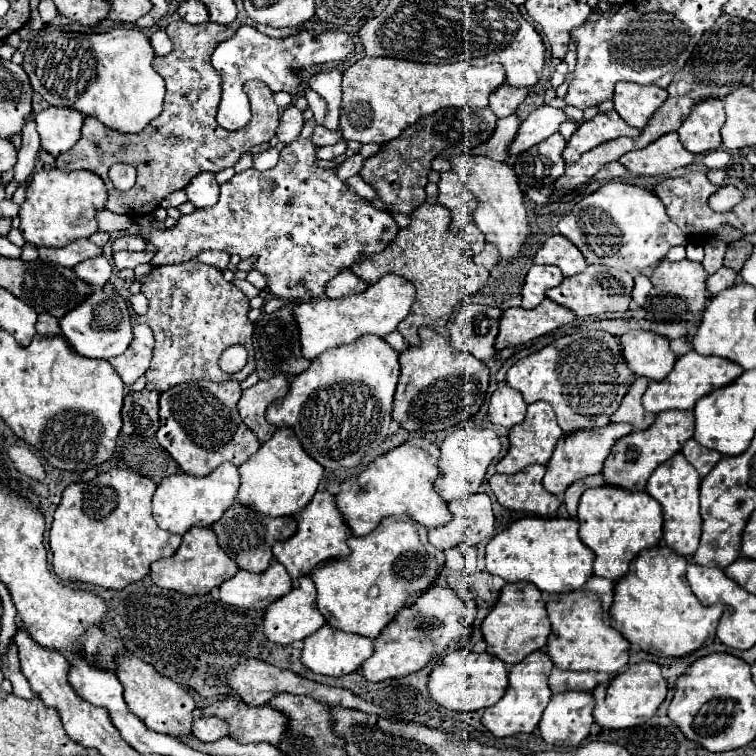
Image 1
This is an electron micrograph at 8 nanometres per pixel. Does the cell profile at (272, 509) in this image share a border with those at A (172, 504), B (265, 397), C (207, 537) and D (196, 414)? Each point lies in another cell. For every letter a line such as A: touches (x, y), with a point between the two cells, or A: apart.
A: touches (239, 484)
B: touches (269, 437)
C: apart
D: touches (250, 456)

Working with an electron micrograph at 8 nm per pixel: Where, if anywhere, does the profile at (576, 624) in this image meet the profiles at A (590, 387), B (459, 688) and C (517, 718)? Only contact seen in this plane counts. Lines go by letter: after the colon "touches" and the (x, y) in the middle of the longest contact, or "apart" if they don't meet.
A: apart
B: apart
C: touches (549, 657)

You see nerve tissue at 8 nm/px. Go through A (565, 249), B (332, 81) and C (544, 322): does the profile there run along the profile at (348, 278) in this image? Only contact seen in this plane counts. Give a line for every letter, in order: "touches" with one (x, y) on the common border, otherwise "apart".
A: apart
B: apart
C: apart

